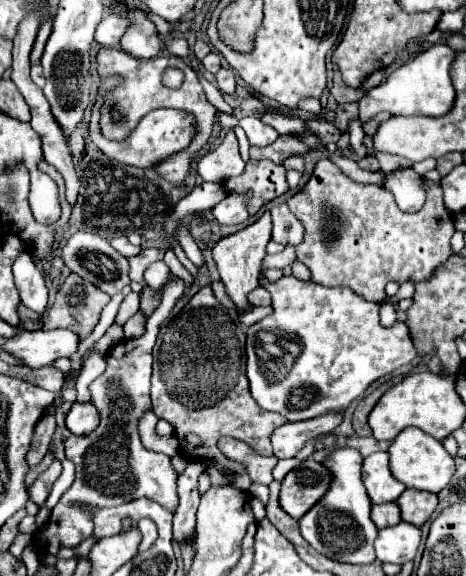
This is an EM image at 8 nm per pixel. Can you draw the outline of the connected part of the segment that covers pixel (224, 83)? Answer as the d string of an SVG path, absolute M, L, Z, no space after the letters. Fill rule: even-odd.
M221 69L215 77L217 77L217 89L221 93L227 93L227 95L235 93L235 77L231 69Z

